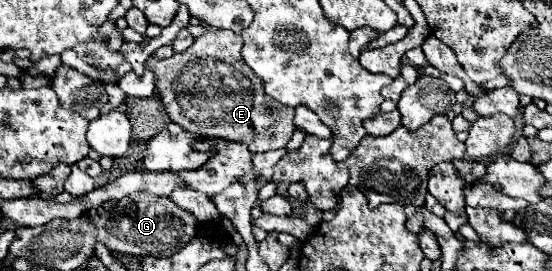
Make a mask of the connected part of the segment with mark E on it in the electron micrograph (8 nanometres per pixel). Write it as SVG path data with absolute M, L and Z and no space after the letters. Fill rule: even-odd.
M208 30L204 36L196 38L192 48L188 48L186 52L174 54L168 60L156 60L152 56L152 60L148 60L148 64L146 64L146 68L156 74L156 88L162 96L162 104L166 106L168 116L172 118L172 122L180 124L184 130L246 144L252 154L284 148L294 132L294 124L292 124L294 108L282 106L280 102L272 100L264 92L258 76L244 64L242 56L240 56L240 48L242 48L240 34L236 34L232 30Z

